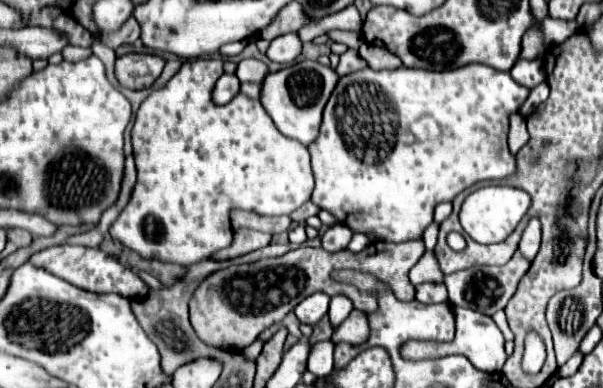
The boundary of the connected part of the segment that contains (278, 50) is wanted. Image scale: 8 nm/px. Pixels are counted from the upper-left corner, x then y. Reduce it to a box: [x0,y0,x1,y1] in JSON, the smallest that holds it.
[266,32,302,64]

